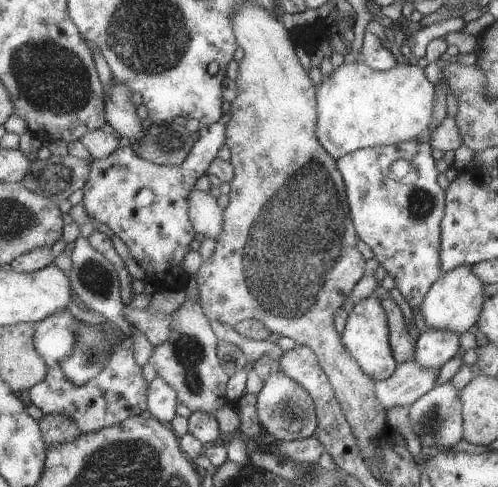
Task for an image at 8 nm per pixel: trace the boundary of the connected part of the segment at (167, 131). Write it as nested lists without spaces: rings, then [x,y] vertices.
[[[149,122],[143,139],[130,144],[130,148],[145,161],[157,165],[179,165],[186,160],[194,143],[186,127],[174,122]]]

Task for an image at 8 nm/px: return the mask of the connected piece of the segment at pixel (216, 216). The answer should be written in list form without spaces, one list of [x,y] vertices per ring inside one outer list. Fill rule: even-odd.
[[[194,187],[188,199],[189,219],[195,232],[215,242],[224,224],[223,209],[216,200],[208,191],[199,191]]]

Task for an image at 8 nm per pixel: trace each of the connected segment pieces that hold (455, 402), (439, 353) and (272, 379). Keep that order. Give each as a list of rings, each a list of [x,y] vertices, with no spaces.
[[[448,381],[439,386],[436,385],[411,404],[409,419],[414,432],[420,438],[422,447],[432,448],[434,454],[450,451],[450,446],[454,446],[460,441],[463,435],[461,389]]]
[[[426,327],[415,341],[415,358],[421,367],[438,369],[460,352],[461,335],[446,329]]]
[[[272,370],[264,388],[257,394],[257,415],[271,441],[297,441],[314,436],[318,419],[312,397],[297,382],[280,370]]]

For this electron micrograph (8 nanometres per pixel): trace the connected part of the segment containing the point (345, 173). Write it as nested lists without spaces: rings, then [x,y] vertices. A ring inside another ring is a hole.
[[[404,141],[393,145],[376,145],[355,150],[337,160],[338,170],[345,182],[347,201],[358,238],[363,240],[375,254],[379,264],[394,279],[411,308],[421,310],[430,287],[445,274],[439,255],[441,247],[441,222],[445,215],[445,190],[438,183],[438,168],[432,157],[433,146],[429,142]],[[402,158],[410,162],[410,171],[398,180],[390,170],[391,164]]]

